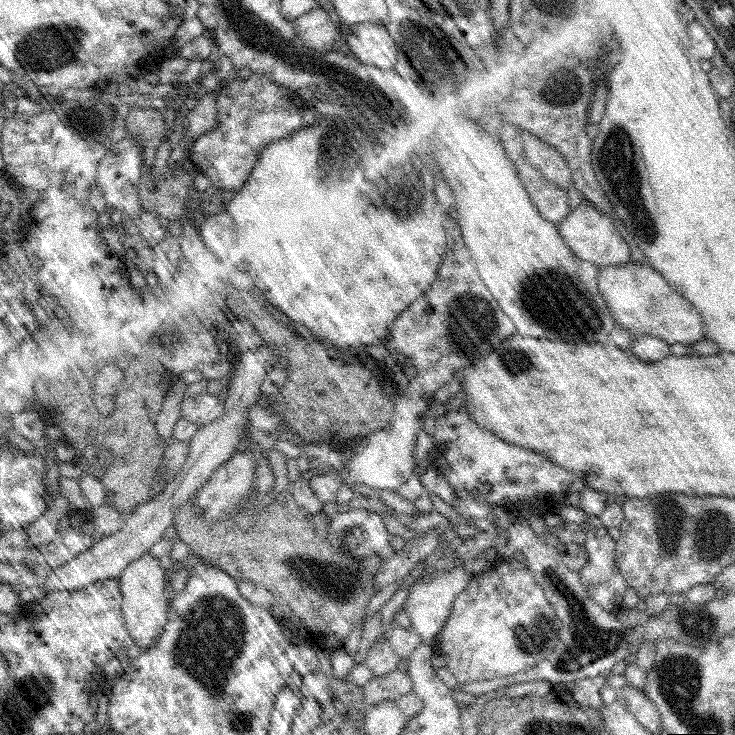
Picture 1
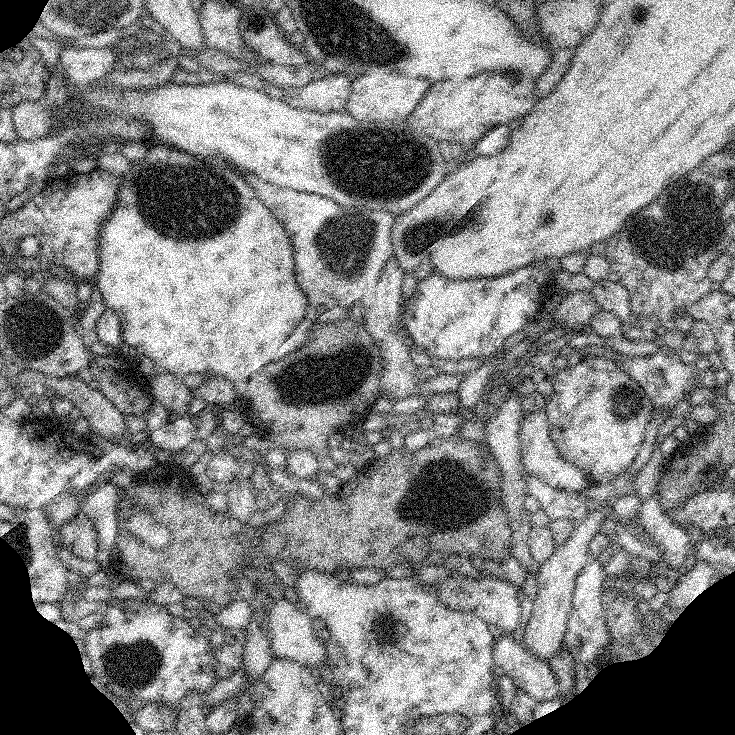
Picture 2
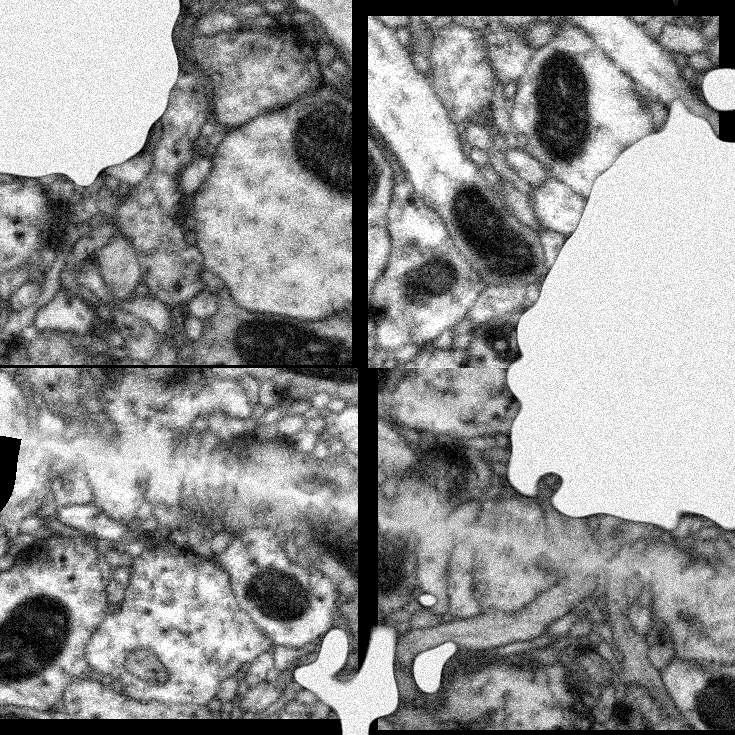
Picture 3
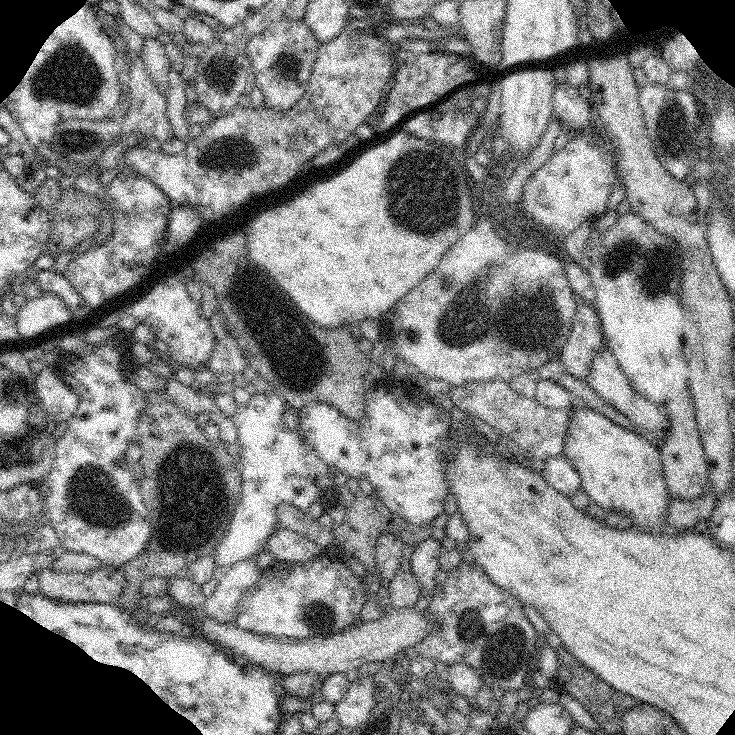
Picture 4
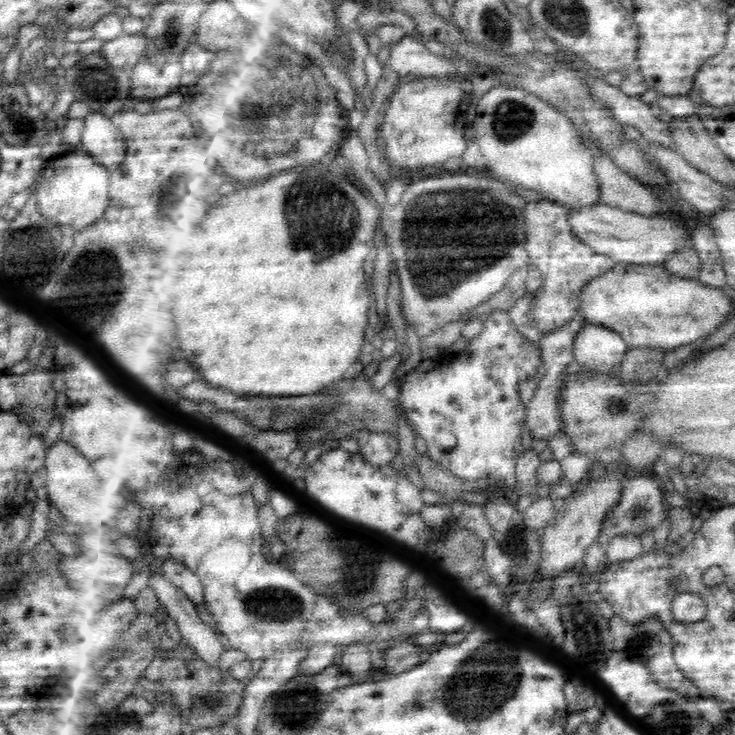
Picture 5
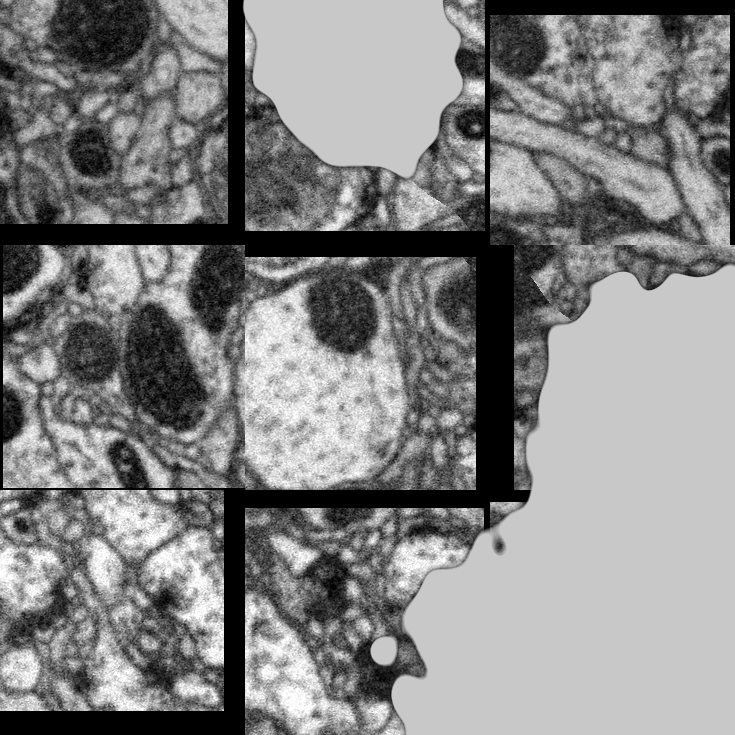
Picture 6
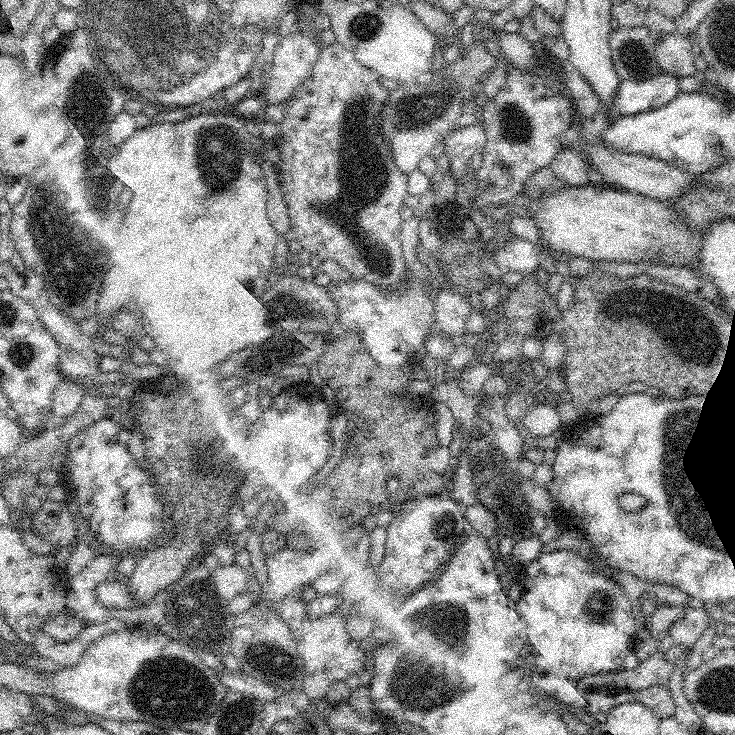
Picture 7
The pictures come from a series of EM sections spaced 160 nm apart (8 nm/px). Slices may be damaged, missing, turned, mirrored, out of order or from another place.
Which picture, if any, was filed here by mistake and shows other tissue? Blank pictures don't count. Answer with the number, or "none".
none

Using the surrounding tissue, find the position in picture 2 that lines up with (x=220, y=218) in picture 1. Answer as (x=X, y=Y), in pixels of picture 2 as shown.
(x=91, y=322)

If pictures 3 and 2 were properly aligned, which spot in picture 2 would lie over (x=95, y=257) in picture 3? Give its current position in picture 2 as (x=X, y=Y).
(x=93, y=445)

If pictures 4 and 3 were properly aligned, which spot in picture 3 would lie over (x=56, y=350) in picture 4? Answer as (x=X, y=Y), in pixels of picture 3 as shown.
(x=172, y=491)

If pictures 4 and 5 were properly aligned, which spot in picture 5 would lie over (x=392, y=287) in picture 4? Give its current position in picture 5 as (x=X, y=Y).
(x=349, y=304)

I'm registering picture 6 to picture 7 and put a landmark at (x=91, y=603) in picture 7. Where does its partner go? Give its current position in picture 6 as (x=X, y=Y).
(x=208, y=702)

